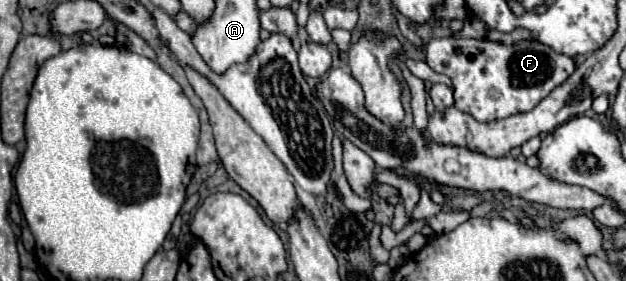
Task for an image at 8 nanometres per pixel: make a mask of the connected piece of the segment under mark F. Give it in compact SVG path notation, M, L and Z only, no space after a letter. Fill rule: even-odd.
M431 37L425 53L427 65L451 79L455 107L483 123L531 111L575 71L573 57L555 53L551 47L535 39L505 45L487 39Z

